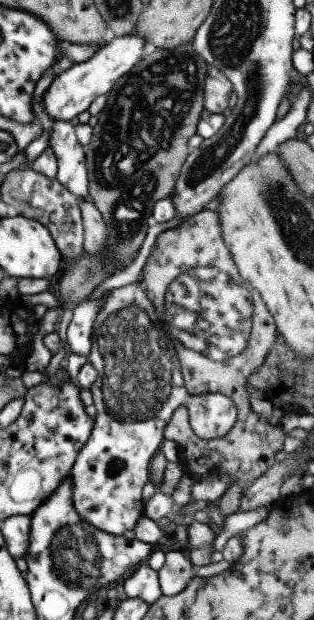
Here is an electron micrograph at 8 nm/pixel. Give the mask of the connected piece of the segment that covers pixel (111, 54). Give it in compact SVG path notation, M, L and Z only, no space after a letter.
M139 34L112 37L91 59L73 64L67 70L58 71L43 94L43 107L51 121L70 122L83 111L87 111L96 97L108 94L115 82L129 73L135 63L142 60L145 44L146 39Z

